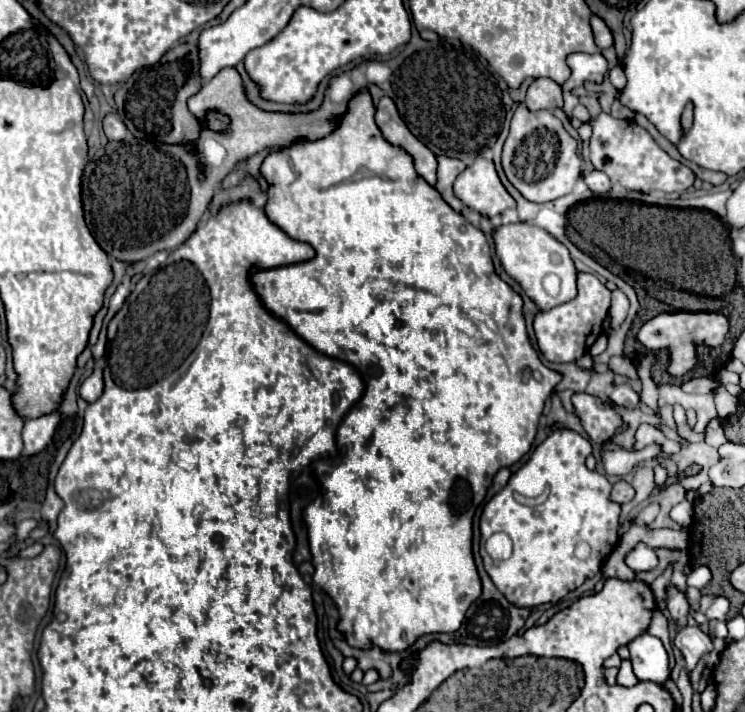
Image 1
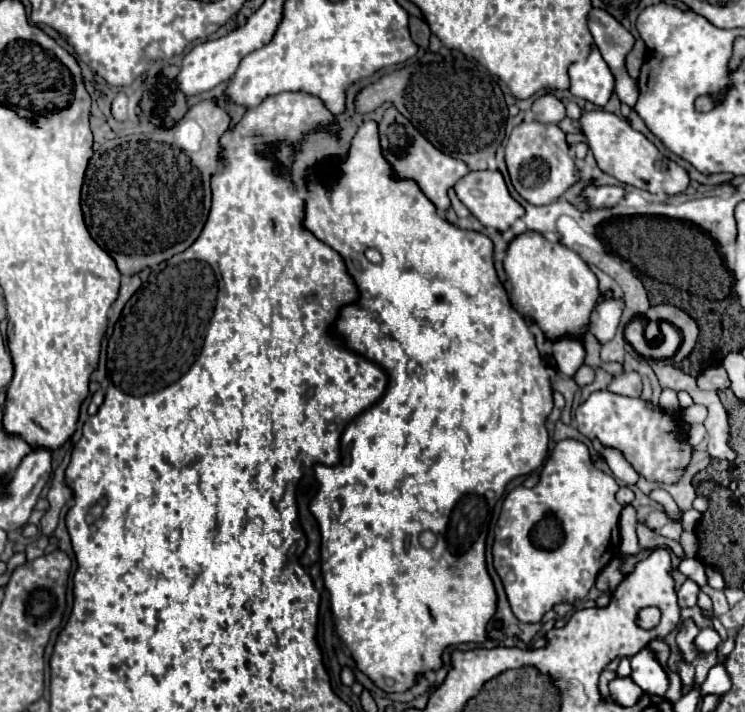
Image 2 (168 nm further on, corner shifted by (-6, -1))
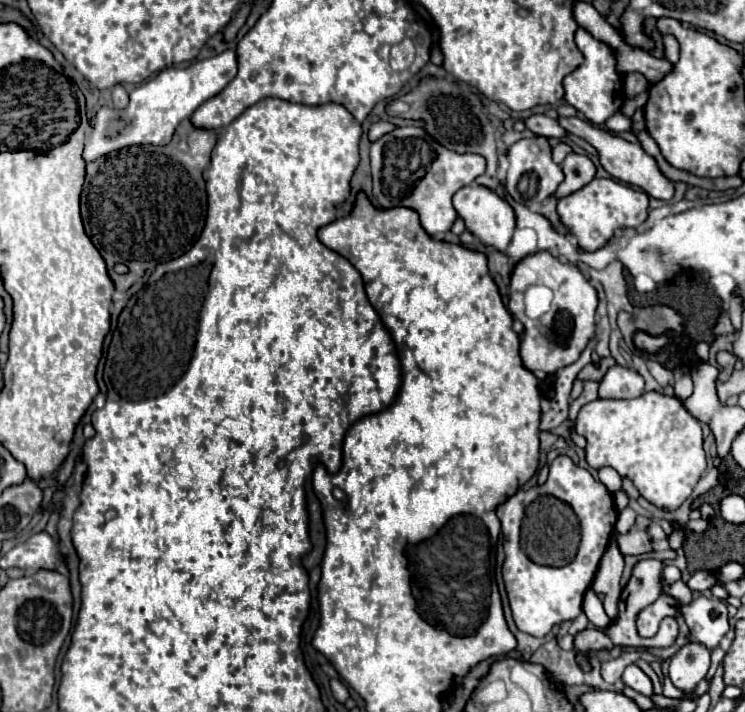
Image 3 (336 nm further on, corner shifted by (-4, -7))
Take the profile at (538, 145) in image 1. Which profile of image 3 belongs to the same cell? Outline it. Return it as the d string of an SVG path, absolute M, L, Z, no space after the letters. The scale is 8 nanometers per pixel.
M532 137L532 139L520 139L508 149L510 167L506 175L506 191L510 197L522 205L536 205L542 203L546 197L554 195L558 185L564 179L564 173L560 165L552 161L552 147L546 137Z

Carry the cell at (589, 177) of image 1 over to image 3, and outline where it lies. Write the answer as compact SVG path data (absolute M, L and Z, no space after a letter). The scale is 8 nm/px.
M592 179L582 189L562 197L558 201L558 213L562 223L578 237L578 245L584 251L600 249L620 227L638 227L648 215L648 195L630 185L622 185L614 179Z

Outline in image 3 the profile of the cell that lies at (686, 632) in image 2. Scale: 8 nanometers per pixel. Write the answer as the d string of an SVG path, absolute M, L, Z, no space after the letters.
M692 641L670 659L668 675L672 683L684 691L684 695L690 695L696 683L700 683L706 677L708 667L710 667L710 651L702 643Z

